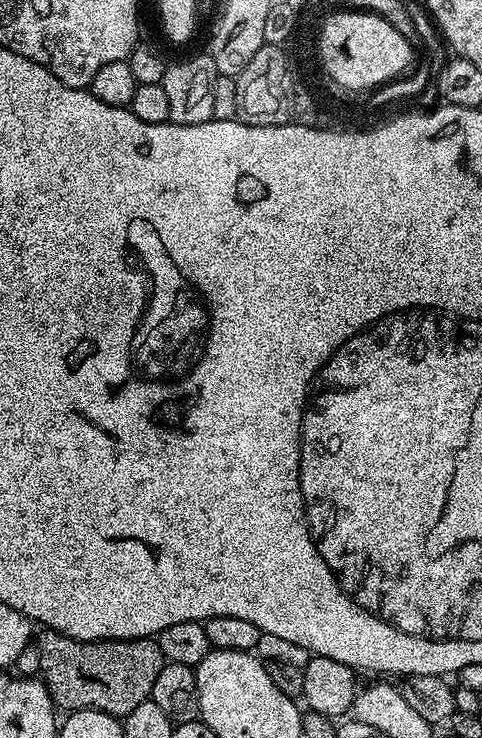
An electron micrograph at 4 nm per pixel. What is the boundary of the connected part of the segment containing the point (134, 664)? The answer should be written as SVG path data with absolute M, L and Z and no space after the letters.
M44 630L35 637L34 652L40 655L39 679L43 680L52 695L52 703L60 710L77 712L83 708L105 712L123 718L142 701L152 695L152 687L157 681L159 671L166 663L164 655L156 645L155 639L143 640L75 640L60 632Z

